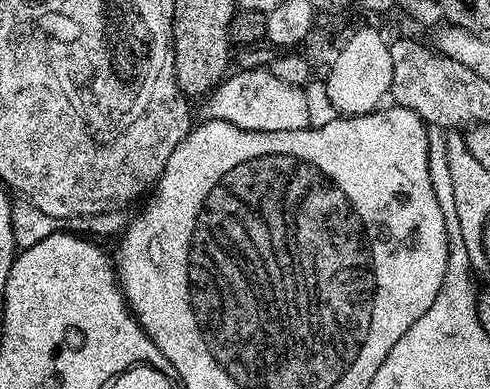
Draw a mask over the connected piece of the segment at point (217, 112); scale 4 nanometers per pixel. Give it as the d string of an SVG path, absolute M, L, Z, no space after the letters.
M243 69L226 76L202 102L201 117L231 123L243 130L293 131L310 126L309 101L300 86L289 85L268 69Z

